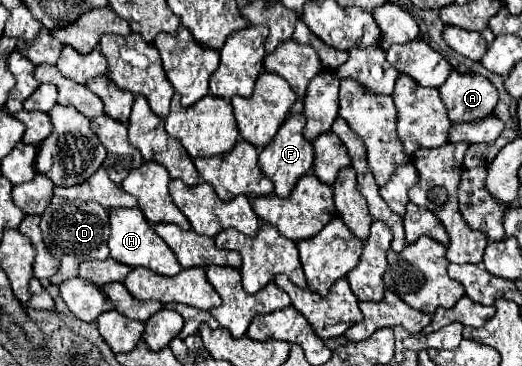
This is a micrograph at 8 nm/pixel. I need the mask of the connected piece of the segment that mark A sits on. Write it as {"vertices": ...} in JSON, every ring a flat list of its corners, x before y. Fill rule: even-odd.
{"vertices":[[451,71,447,81,439,87,441,99,453,123,471,123,485,119,497,105,497,89,481,75]]}

